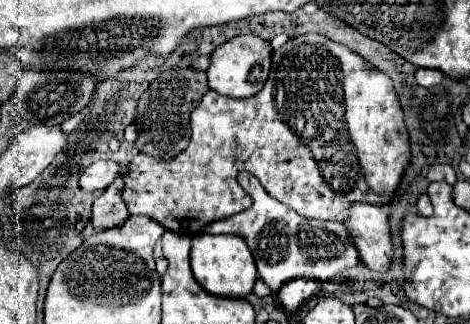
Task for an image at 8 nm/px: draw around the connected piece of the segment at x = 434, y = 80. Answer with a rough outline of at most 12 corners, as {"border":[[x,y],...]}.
{"border":[[417,68],[415,80],[431,88],[443,80],[443,72]]}

